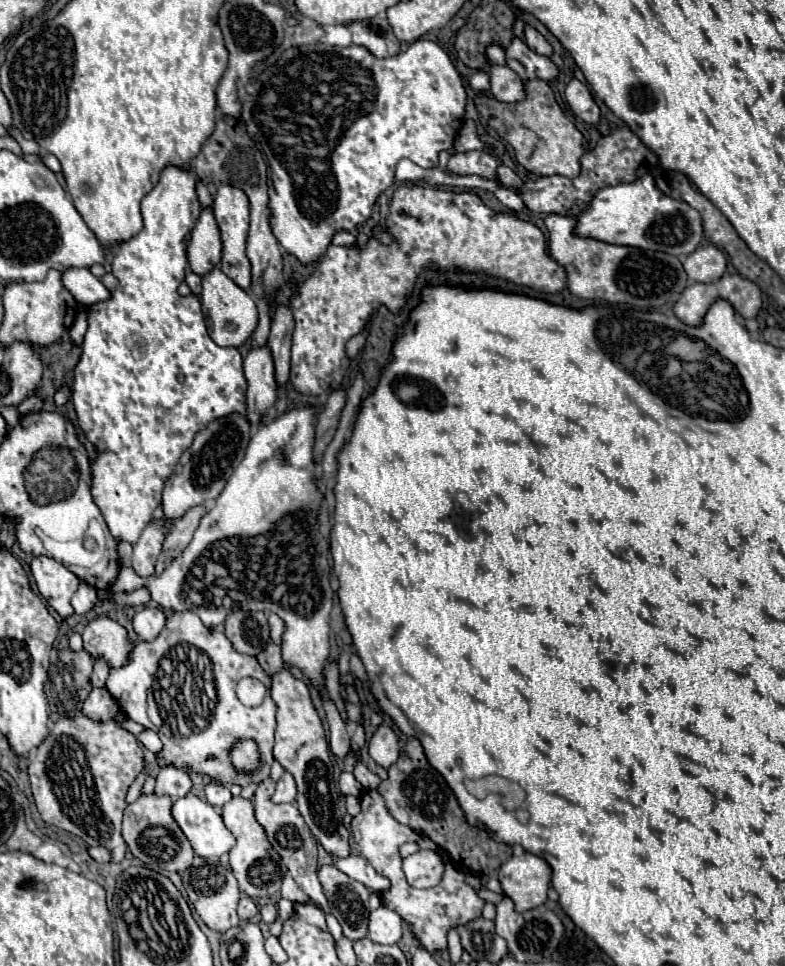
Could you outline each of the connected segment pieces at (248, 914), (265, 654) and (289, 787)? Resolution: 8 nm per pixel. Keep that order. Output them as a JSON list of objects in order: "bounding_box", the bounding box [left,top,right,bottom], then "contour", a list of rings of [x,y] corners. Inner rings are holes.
[{"bounding_box":[238,895,258,919],"contour":[[[242,895],[242,899],[240,899],[240,903],[238,903],[238,915],[240,915],[240,919],[254,919],[256,915],[258,915],[258,905],[256,905],[256,901],[252,899],[252,897],[246,897],[246,895]]]},{"bounding_box":[256,639,284,675],"contour":[[[272,639],[268,641],[266,649],[264,649],[262,653],[258,653],[256,659],[260,661],[260,665],[264,667],[264,671],[266,671],[268,675],[274,675],[276,671],[280,671],[280,669],[284,667],[282,657],[280,657],[280,645],[276,645]]]},{"bounding_box":[270,771,296,803],"contour":[[[284,771],[280,781],[276,783],[276,791],[270,797],[270,801],[274,801],[274,803],[296,803],[296,783],[288,771]]]}]

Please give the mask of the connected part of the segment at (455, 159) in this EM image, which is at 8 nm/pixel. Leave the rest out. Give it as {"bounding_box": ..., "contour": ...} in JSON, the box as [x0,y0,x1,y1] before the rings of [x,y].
{"bounding_box":[448,151,502,185],"contour":[[[466,151],[466,153],[454,153],[448,159],[448,171],[456,173],[456,175],[478,175],[484,179],[492,179],[498,185],[502,185],[498,181],[496,175],[496,167],[500,165],[498,157],[492,153],[484,153],[484,151]]]}

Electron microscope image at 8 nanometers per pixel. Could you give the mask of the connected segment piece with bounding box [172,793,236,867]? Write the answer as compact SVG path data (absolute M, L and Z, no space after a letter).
M188 793L186 797L174 801L172 815L174 815L176 823L180 825L180 829L184 831L184 835L188 837L188 841L190 841L190 845L192 845L192 849L194 849L196 855L204 857L204 860L208 861L210 865L222 865L223 867L229 865L228 851L234 847L236 839L234 839L234 835L226 829L226 825L224 825L224 821L222 821L218 809L214 809L210 803L202 801L202 799L196 797L194 793Z

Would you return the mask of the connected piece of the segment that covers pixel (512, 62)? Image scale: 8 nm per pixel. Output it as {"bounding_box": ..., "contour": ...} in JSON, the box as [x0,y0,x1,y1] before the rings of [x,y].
{"bounding_box":[505,37,558,81],"contour":[[[513,37],[505,53],[506,65],[512,67],[512,71],[516,71],[522,81],[552,81],[558,75],[558,67],[548,57],[530,51],[521,38]]]}

